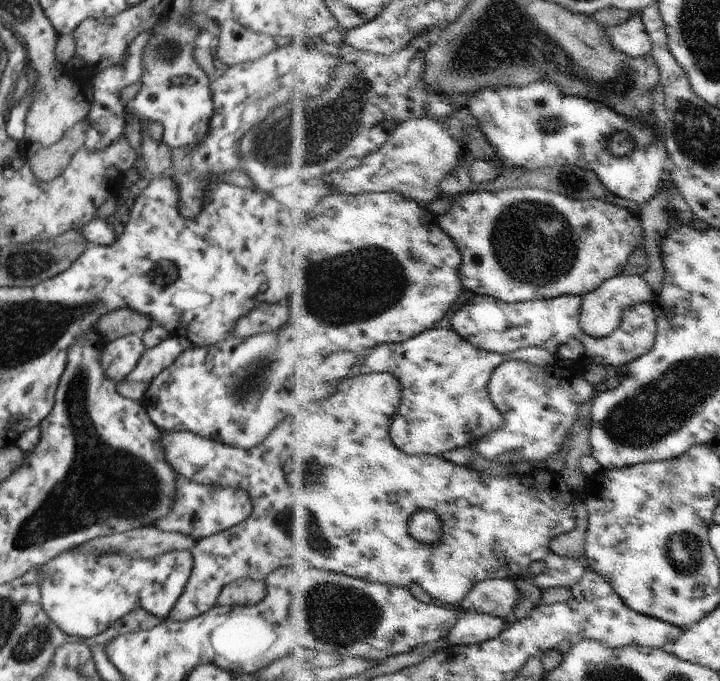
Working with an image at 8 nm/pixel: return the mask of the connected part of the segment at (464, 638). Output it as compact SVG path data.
M464 611L455 630L451 632L449 641L451 645L484 644L499 637L506 628L507 622L504 617Z

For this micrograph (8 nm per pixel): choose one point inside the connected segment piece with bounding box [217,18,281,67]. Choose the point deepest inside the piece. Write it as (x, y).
(237, 44)

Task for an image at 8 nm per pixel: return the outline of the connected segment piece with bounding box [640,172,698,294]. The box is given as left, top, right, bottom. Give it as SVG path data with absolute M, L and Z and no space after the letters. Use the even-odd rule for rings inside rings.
M668 172L661 184L660 192L647 205L642 206L642 213L640 214L647 234L644 246L647 248L650 257L650 266L648 266L650 270L642 277L652 285L652 288L656 290L656 294L664 286L666 278L667 268L663 256L663 244L666 236L676 229L692 225L692 222L698 217L683 192L678 190L678 187L671 182L669 176L671 176L671 172Z

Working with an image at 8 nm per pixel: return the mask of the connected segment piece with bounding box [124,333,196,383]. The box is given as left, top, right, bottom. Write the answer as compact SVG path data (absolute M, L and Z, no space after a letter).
M169 335L152 348L147 348L138 359L133 371L124 381L140 381L149 383L165 368L168 368L186 349L193 345L187 338L180 335Z

